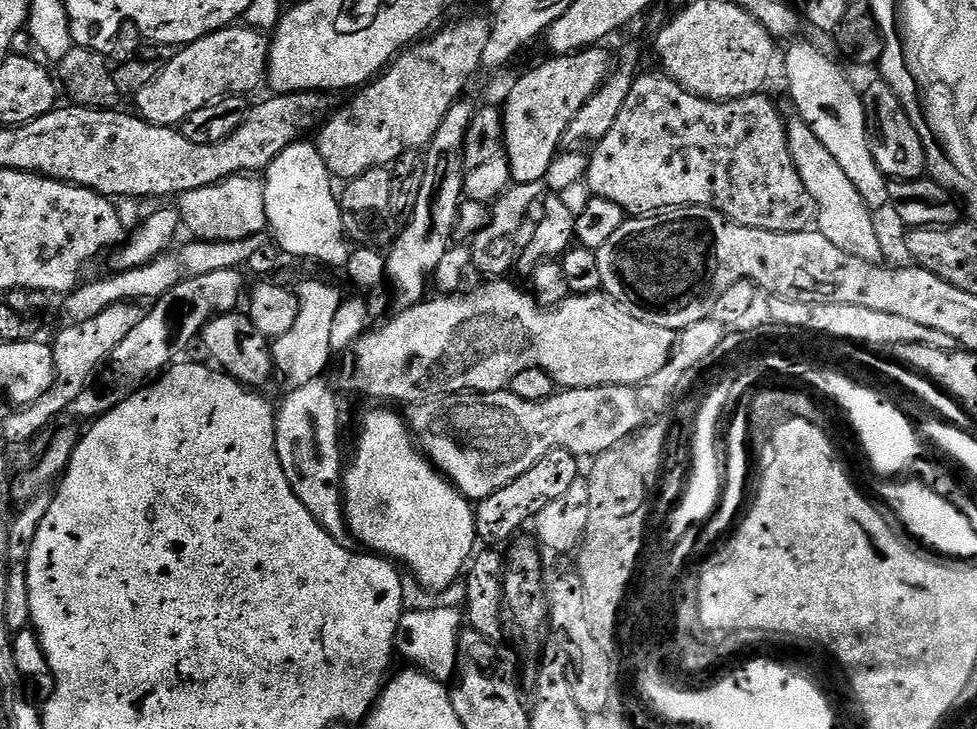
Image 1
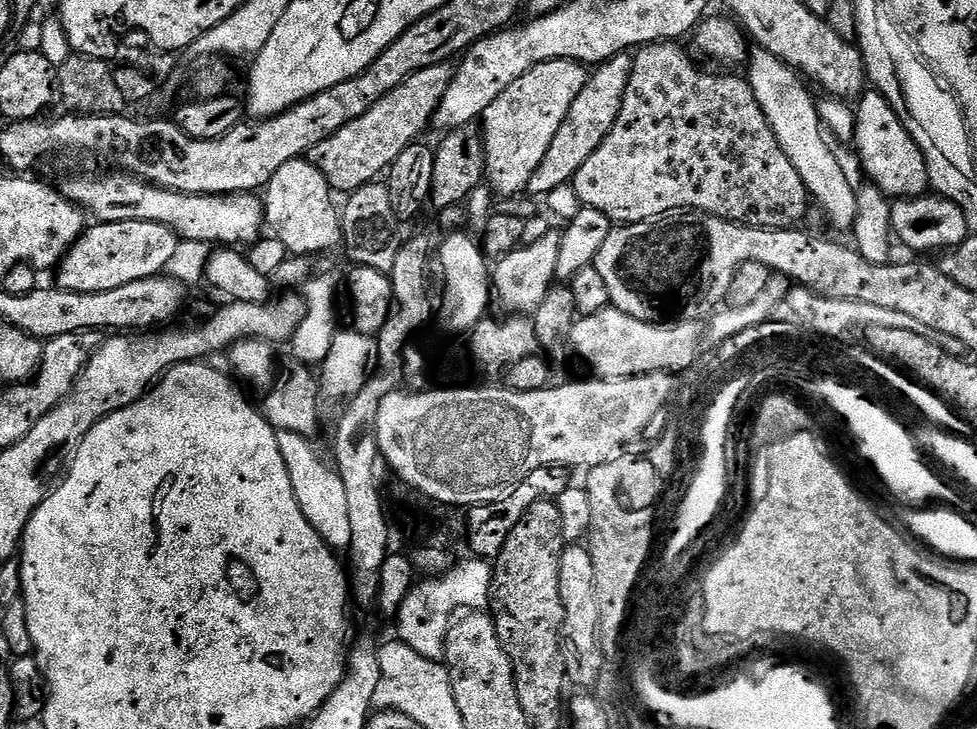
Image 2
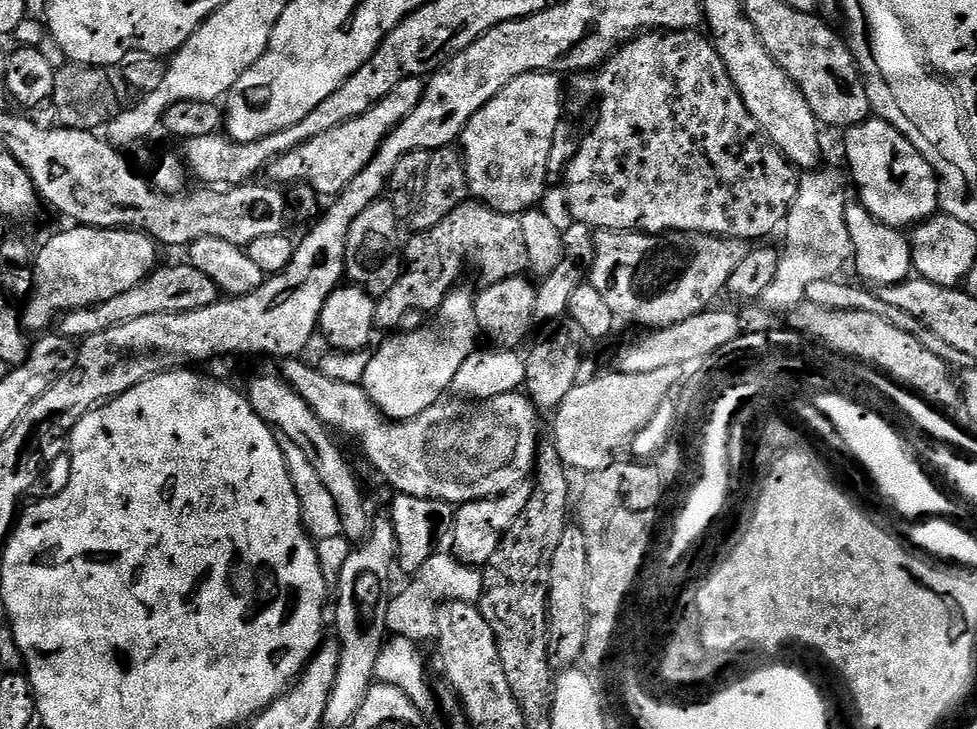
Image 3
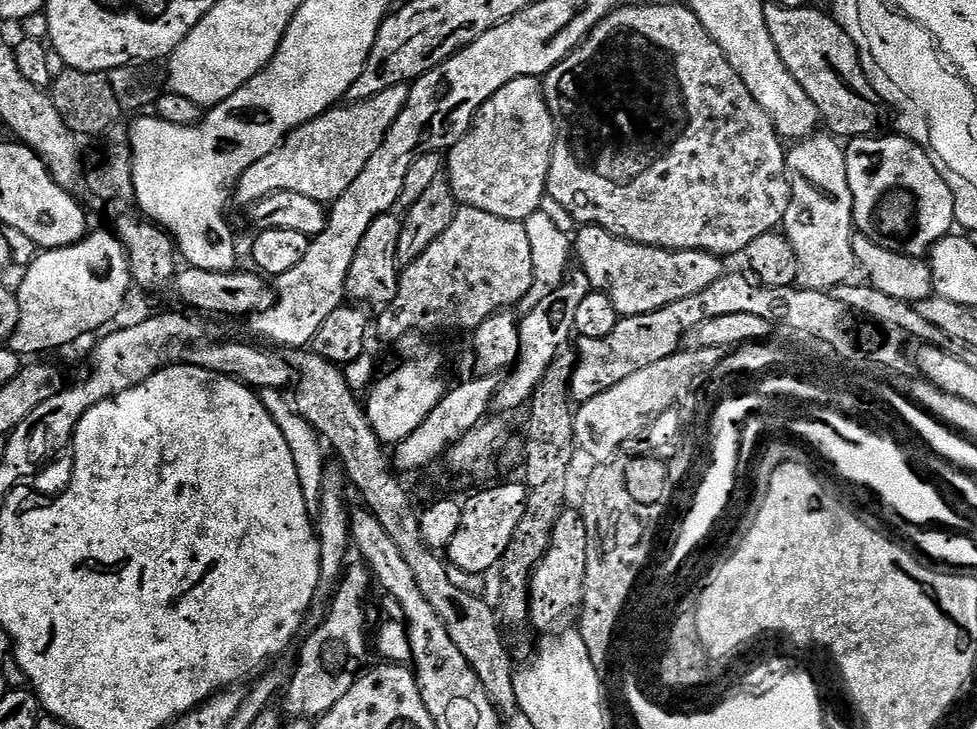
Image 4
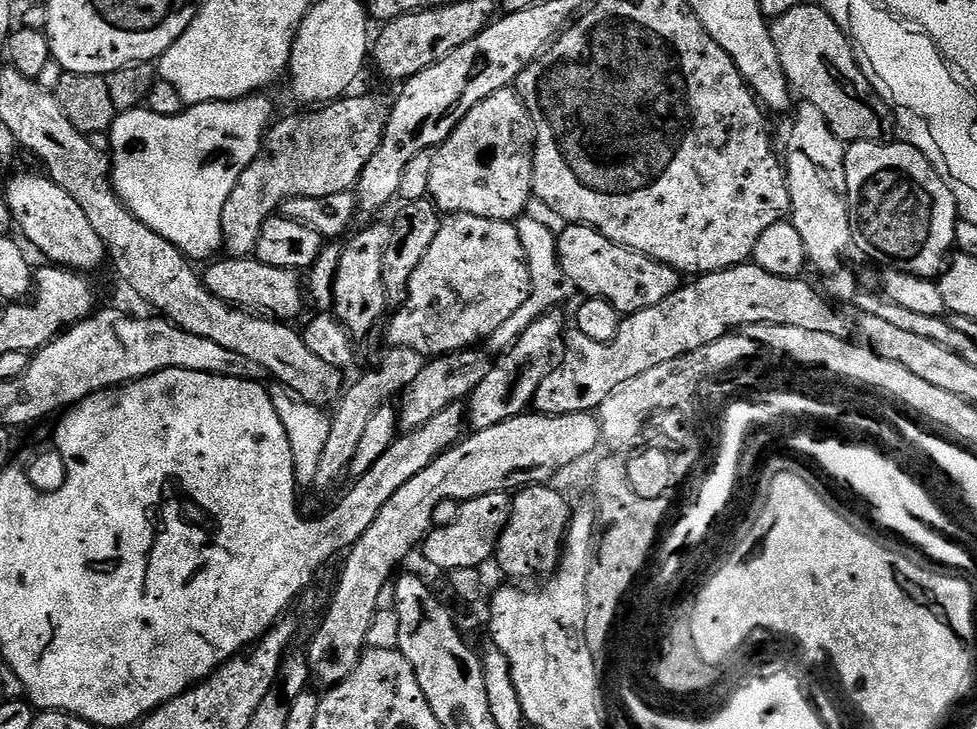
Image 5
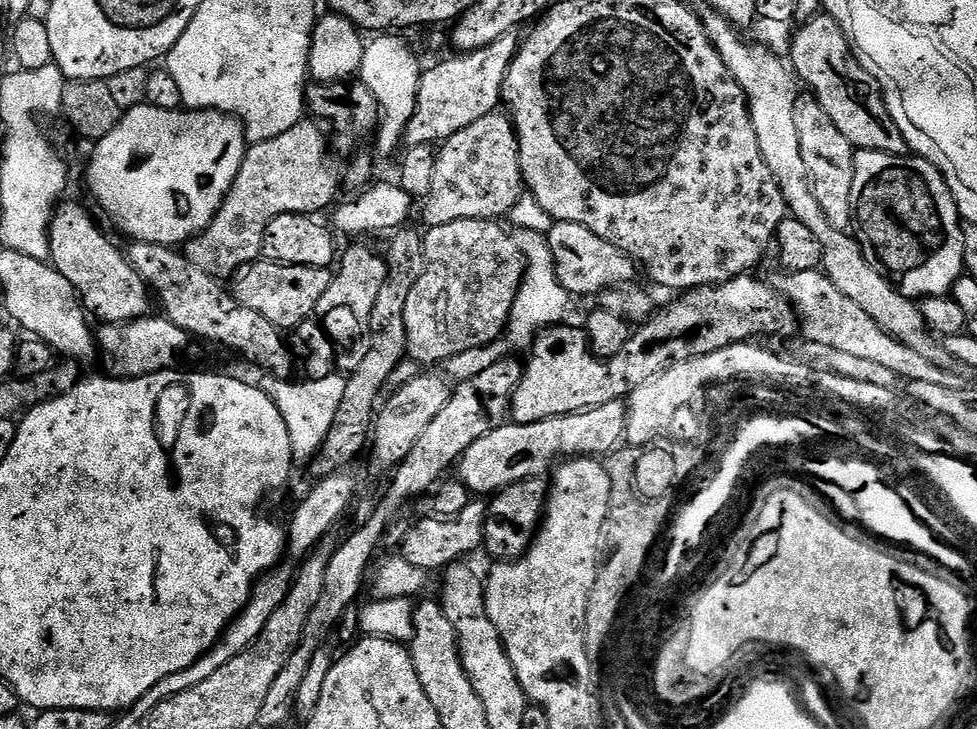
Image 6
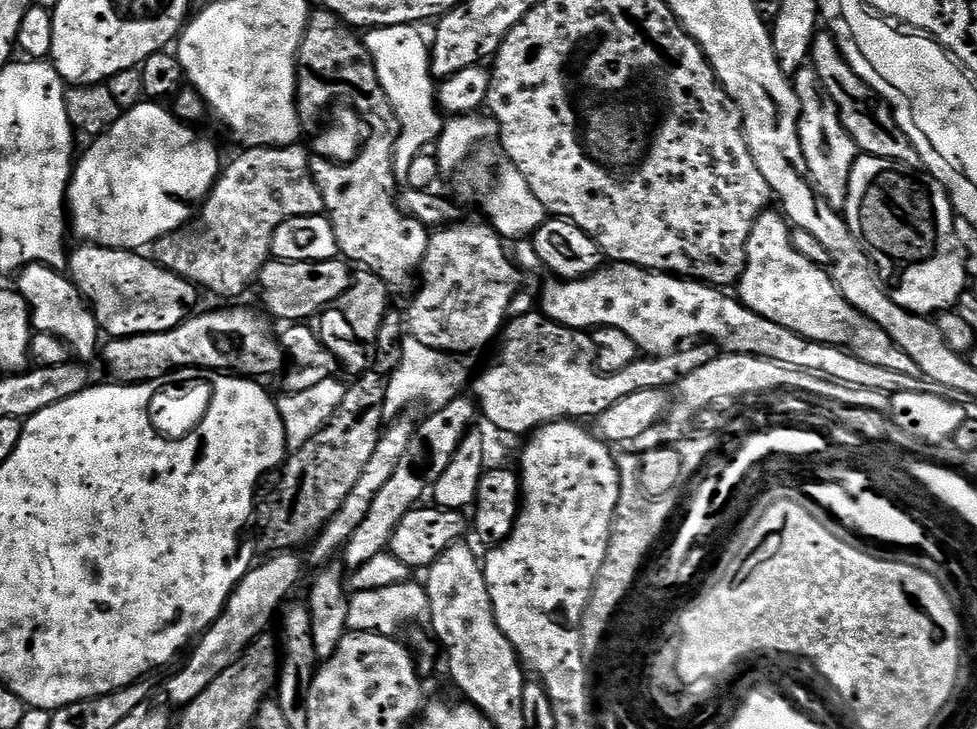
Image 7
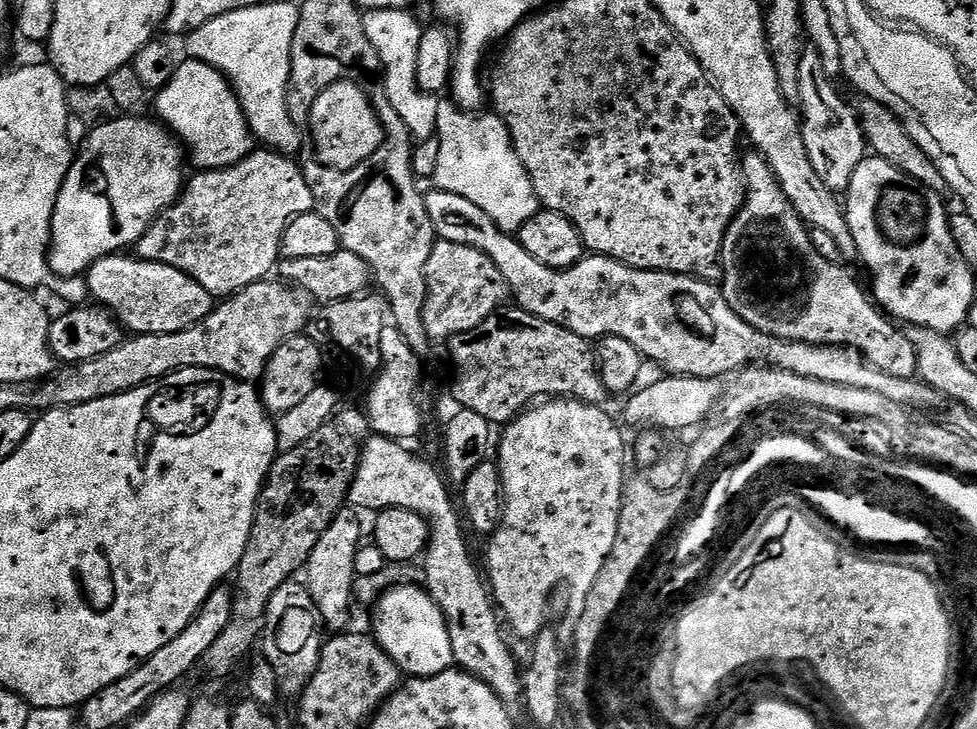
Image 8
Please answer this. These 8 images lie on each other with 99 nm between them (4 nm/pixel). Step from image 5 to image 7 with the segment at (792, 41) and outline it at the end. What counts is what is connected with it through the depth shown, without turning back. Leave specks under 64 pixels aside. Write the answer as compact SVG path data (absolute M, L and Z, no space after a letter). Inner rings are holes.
M817 31L812 43L810 67L818 70L818 76L822 78L822 86L826 86L826 94L834 98L846 130L854 138L857 149L863 155L897 160L913 166L921 163L920 155L916 153L916 145L910 142L910 138L904 133L904 128L898 126L891 105L883 97L877 95L858 74L854 74L854 70L846 62L831 32Z

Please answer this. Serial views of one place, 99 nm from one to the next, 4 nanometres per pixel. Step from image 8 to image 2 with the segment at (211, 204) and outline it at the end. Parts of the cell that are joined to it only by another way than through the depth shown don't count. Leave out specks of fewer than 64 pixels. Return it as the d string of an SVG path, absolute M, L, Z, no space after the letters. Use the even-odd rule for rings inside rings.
M451 63L426 66L414 75L406 77L402 86L390 90L382 102L370 106L362 118L354 118L342 130L330 134L326 142L318 142L310 153L310 160L322 172L333 193L351 194L362 186L383 177L388 169L410 145L433 123L438 106L452 81L454 68Z

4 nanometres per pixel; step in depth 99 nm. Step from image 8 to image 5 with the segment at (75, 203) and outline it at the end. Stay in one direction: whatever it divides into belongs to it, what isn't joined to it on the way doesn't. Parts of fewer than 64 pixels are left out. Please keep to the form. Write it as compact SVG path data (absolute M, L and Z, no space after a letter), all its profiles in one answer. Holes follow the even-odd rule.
M264 94L244 96L240 100L215 100L193 104L176 116L149 112L147 107L121 112L110 129L110 175L120 201L154 234L162 234L179 252L193 261L207 261L221 251L222 210L242 174L256 160L264 143L266 129L273 123L272 104Z

